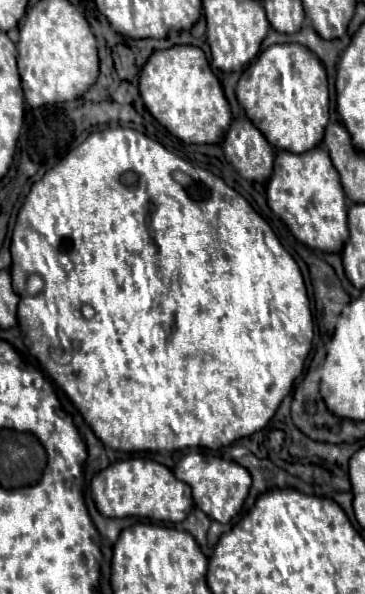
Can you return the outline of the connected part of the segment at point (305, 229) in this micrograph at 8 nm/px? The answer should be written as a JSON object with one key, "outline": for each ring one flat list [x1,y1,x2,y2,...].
{"outline":[[312,148,304,154,280,150,274,160,274,172,267,184,268,206,280,216,292,234,310,248,322,252,340,252,349,238,348,206,338,170,322,148]]}

